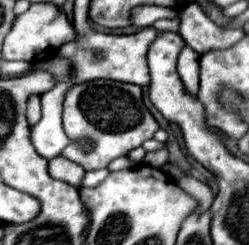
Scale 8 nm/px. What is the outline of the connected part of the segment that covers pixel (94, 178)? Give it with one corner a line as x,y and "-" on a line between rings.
97,170
97,172
87,172
83,178
83,186
97,186
109,176
109,170

